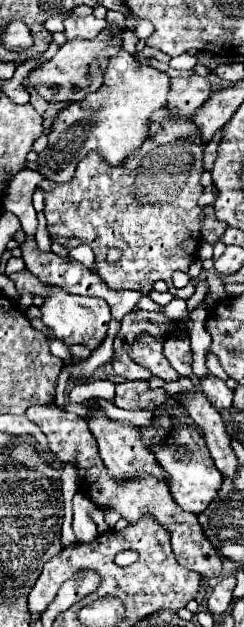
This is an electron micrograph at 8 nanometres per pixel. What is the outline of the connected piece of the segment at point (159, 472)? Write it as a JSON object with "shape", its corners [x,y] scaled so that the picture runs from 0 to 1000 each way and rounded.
{"shape":[[[377,654],[377,663],[352,670],[402,705],[410,730],[443,750],[443,759],[459,759],[475,769],[590,762],[590,759],[631,759],[664,769],[689,766],[689,756],[672,753],[672,746],[656,746],[656,740],[639,740],[639,727],[623,727],[623,708],[656,708],[656,702],[672,702],[672,695],[697,689],[697,667],[672,663],[672,654],[648,654],[631,660],[639,663],[623,670],[623,679],[598,679],[598,683],[541,683],[516,676],[459,673],[402,654]]]}

